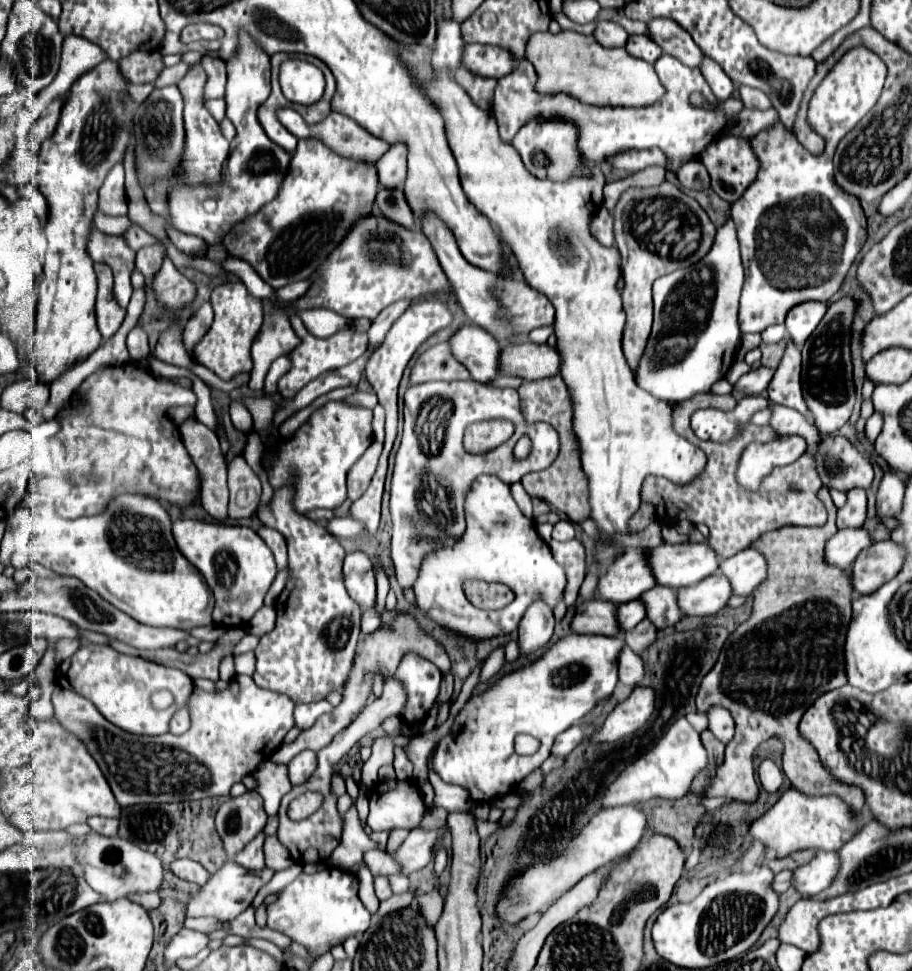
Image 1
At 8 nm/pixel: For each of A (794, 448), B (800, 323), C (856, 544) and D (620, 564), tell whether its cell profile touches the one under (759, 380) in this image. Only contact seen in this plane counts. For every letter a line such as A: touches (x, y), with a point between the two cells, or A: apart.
A: apart
B: apart
C: apart
D: apart

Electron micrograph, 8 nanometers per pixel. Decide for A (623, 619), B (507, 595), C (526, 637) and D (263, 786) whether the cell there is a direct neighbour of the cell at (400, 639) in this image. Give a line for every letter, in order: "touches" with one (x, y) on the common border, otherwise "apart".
A: apart
B: apart
C: apart
D: touches (277, 763)

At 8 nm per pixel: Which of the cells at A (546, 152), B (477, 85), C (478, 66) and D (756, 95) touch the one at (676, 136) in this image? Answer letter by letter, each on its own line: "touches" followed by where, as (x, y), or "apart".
A: touches (561, 120)
B: touches (493, 92)
C: touches (511, 71)
D: touches (740, 100)

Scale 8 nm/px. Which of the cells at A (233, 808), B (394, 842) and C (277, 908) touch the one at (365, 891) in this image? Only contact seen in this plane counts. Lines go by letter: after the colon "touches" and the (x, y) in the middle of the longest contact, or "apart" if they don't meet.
A: apart
B: apart
C: touches (360, 898)

